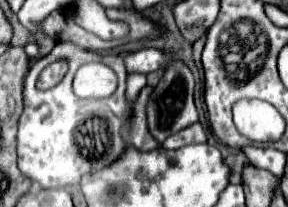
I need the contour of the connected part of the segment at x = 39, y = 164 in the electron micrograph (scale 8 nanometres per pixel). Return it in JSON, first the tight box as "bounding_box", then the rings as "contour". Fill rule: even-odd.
{"bounding_box":[18,41,158,189],"contour":[[[58,41],[56,47],[46,57],[38,59],[34,67],[30,69],[28,77],[24,79],[24,113],[18,123],[18,167],[28,179],[40,183],[44,189],[78,185],[80,175],[112,163],[114,159],[118,159],[118,155],[122,155],[128,143],[132,143],[136,149],[142,149],[142,151],[158,147],[156,139],[148,133],[148,127],[144,123],[144,107],[154,87],[145,86],[138,96],[138,101],[132,105],[132,131],[128,131],[126,111],[130,111],[130,107],[128,107],[128,101],[124,99],[124,89],[126,89],[124,61],[122,57],[112,57],[112,55],[104,55],[100,57],[100,61],[104,61],[118,77],[118,89],[108,99],[82,101],[74,95],[72,79],[76,69],[80,67],[80,47],[70,47],[66,41]],[[62,57],[68,59],[70,63],[66,77],[48,91],[36,89],[34,83],[40,71]],[[88,119],[90,119],[90,125],[84,125]],[[80,143],[84,145],[88,143],[88,149],[84,151]]]}

